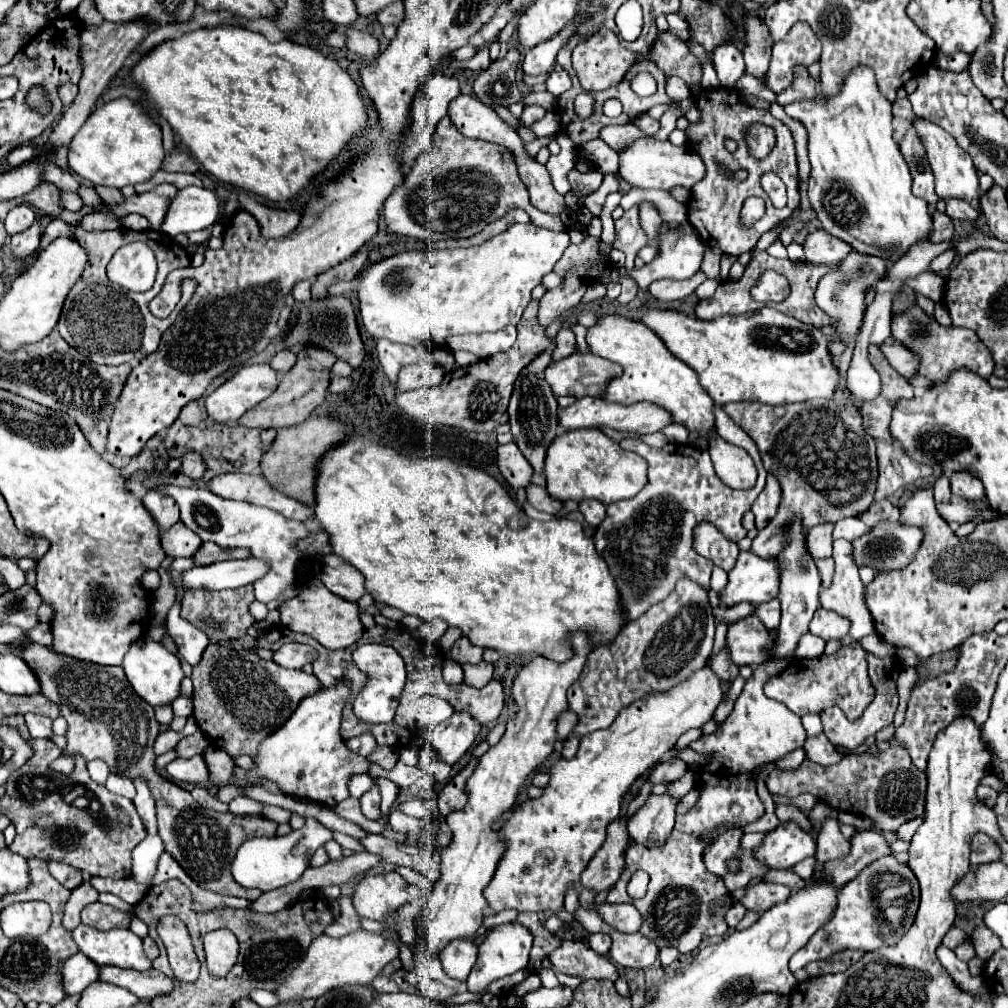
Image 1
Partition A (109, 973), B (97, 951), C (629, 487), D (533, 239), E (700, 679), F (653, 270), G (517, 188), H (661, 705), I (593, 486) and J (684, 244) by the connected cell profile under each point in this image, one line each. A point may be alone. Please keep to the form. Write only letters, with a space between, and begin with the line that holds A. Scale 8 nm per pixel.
A
B
C I
D
E H
F J
G

